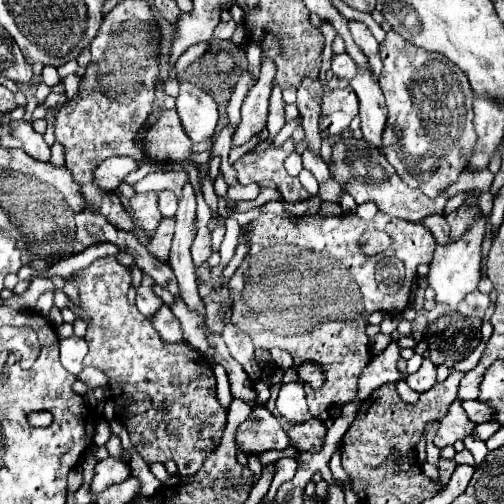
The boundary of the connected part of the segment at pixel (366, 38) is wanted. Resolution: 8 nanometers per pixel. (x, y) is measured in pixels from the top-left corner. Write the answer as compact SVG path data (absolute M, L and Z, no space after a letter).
M350 20L350 22L348 22L348 28L350 28L350 34L352 34L354 42L362 48L362 52L364 52L366 56L372 56L372 54L378 52L378 42L376 42L376 38L372 36L372 32L368 30L366 24Z

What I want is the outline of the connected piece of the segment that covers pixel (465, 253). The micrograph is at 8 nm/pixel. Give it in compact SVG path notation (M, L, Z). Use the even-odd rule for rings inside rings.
M478 216L468 230L462 234L462 238L454 244L436 244L432 259L430 274L426 276L428 286L436 292L436 302L444 302L450 306L450 312L456 310L458 302L464 300L464 296L472 290L476 290L476 284L480 280L480 262L482 262L482 242L486 234L486 216Z

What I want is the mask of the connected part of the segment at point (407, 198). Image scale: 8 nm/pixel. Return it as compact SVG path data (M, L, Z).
M344 136L334 144L332 150L334 150L332 152L332 164L330 164L332 178L356 200L356 204L364 204L364 202L372 200L372 202L376 202L376 206L382 212L386 212L394 218L400 218L400 220L408 220L408 222L420 222L420 218L424 218L428 214L441 214L446 200L450 200L458 192L473 189L479 192L488 192L494 179L494 175L488 168L476 172L462 172L456 183L448 186L446 190L441 192L441 195L432 199L420 194L414 188L408 188L408 184L402 182L402 178L396 174L396 170L386 160L386 156L380 150L370 148L362 138L356 140L352 136Z

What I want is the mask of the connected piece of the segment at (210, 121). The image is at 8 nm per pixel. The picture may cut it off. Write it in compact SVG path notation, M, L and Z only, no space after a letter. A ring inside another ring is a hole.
M180 82L176 110L192 142L206 142L212 138L218 122L218 106L208 92L190 82Z

